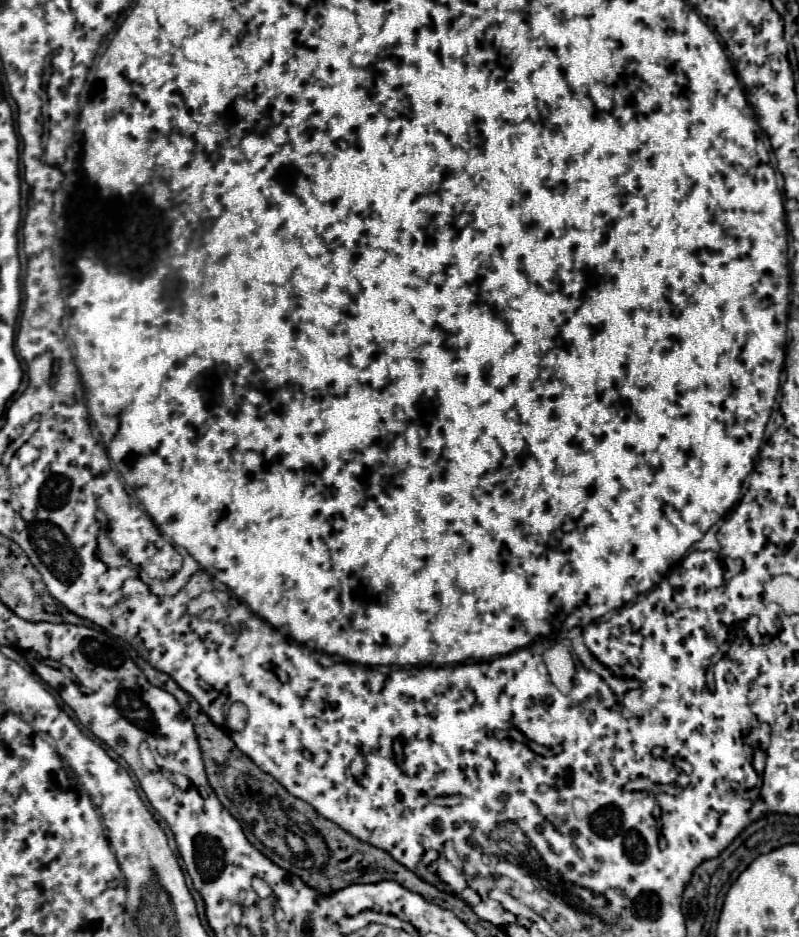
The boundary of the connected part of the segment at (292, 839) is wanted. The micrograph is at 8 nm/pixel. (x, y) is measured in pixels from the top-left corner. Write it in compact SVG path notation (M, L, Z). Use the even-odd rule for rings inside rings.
M286 832L286 842L288 842L288 846L292 848L292 852L296 856L306 856L306 844L300 836L294 836L292 832Z

